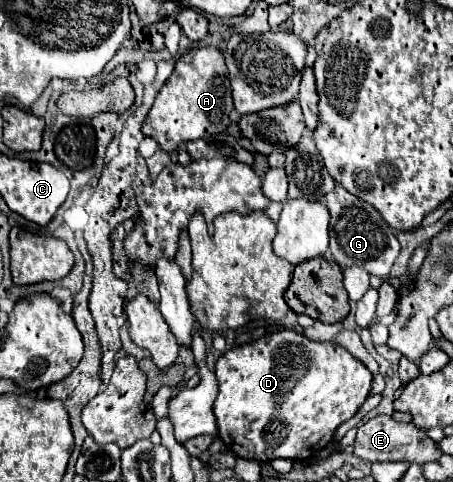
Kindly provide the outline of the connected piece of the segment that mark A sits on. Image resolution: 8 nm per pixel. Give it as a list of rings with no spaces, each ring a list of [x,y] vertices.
[[[215,47],[189,49],[177,59],[173,75],[159,91],[141,131],[145,137],[155,139],[165,153],[171,153],[177,149],[179,143],[205,139],[225,131],[229,125],[231,109],[231,85],[221,51]]]

